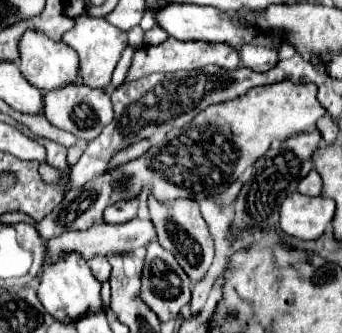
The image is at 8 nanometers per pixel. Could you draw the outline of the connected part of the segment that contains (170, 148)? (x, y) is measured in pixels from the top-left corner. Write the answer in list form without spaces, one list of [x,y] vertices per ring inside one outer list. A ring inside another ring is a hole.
[[[281,81],[273,85],[253,87],[249,93],[227,103],[209,105],[195,115],[185,127],[169,131],[161,145],[143,157],[103,173],[83,187],[71,189],[63,203],[55,207],[43,221],[35,223],[41,239],[49,241],[65,231],[83,231],[103,221],[103,211],[119,199],[141,195],[143,187],[157,199],[205,199],[225,191],[237,175],[253,167],[275,143],[287,141],[313,129],[325,109],[317,101],[315,87]]]

